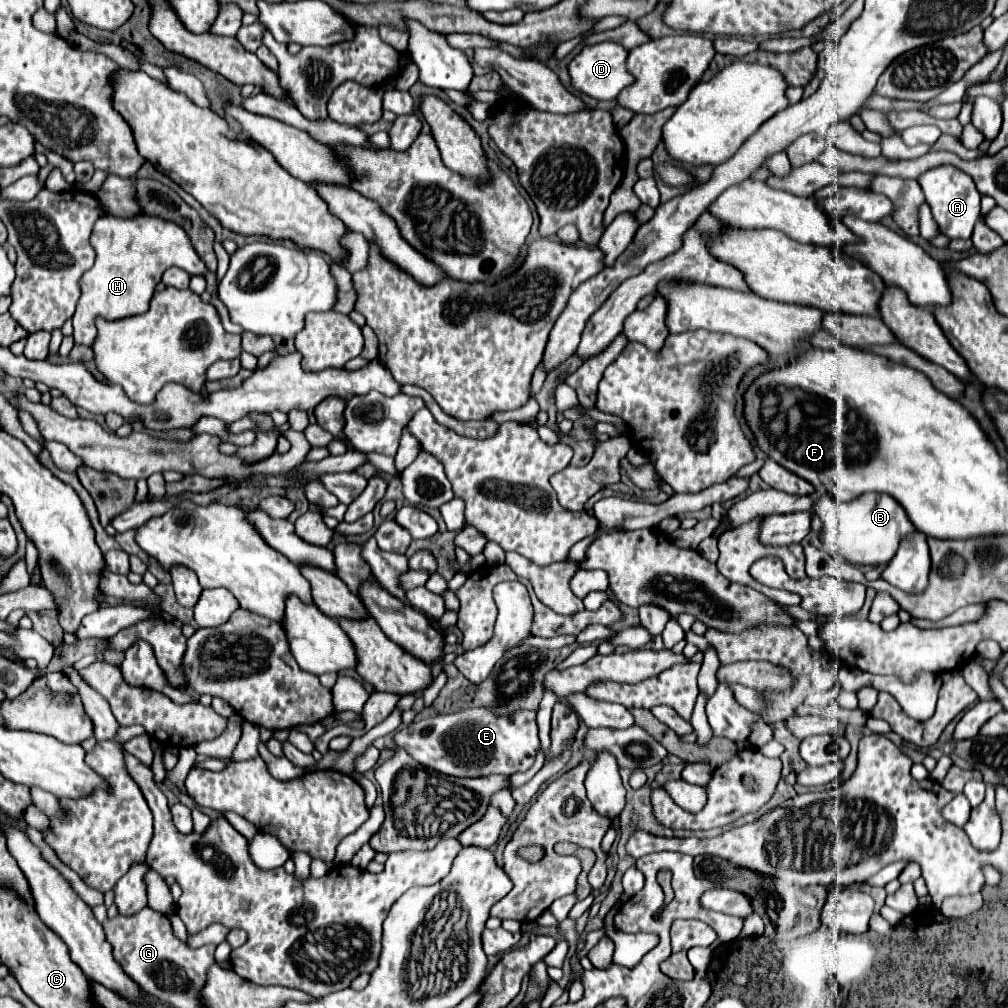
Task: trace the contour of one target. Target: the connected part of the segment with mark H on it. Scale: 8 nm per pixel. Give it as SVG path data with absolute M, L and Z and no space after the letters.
M108 215L96 221L90 241L96 249L96 263L84 275L82 297L72 317L74 343L78 345L92 347L96 339L96 317L116 321L146 313L150 309L150 299L162 279L162 273L170 267L180 267L190 275L204 275L208 281L208 293L216 297L216 275L208 273L200 257L192 253L192 245L188 245L188 235L184 233L184 229L172 225L170 221L160 221L158 217L150 215L140 215L134 219Z

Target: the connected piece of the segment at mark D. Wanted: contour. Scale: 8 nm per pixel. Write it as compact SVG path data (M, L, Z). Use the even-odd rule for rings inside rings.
M612 41L596 43L596 45L586 45L582 49L582 53L576 55L574 61L570 63L572 85L576 89L584 91L586 95L594 97L594 99L614 101L624 87L628 87L628 85L634 83L634 77L626 69L626 57L628 57L628 51L622 45L612 43Z

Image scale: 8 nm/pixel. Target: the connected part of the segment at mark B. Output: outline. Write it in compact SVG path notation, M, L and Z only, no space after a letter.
M864 493L848 503L838 503L840 553L852 565L886 565L896 555L902 539L906 539L914 531L916 527L910 523L904 507L886 493Z

